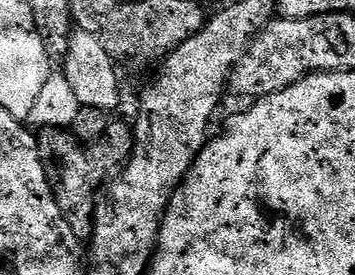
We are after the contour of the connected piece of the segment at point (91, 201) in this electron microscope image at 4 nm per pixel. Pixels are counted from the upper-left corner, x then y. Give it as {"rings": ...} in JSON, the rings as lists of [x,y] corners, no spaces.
{"rings":[[[118,120],[111,124],[110,130],[97,143],[83,143],[65,128],[44,129],[37,134],[38,150],[42,152],[42,160],[50,174],[56,203],[60,203],[60,211],[64,211],[72,231],[76,231],[78,237],[86,239],[93,234],[96,198],[103,186],[133,155],[135,136],[135,130],[131,126],[129,129],[124,122]]]}

